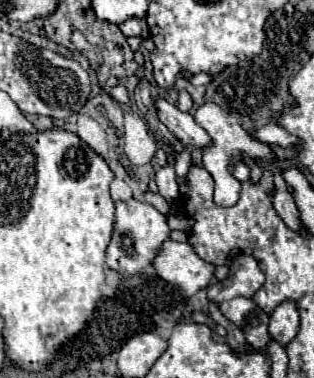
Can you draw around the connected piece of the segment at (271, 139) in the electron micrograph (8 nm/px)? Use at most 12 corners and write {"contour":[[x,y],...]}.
{"contour":[[276,123],[258,127],[254,135],[270,145],[292,149],[298,139]]}

